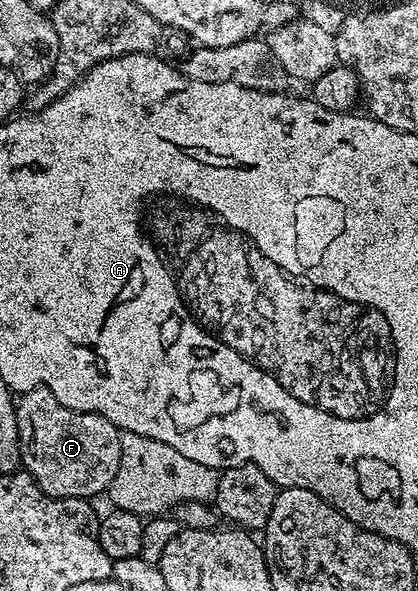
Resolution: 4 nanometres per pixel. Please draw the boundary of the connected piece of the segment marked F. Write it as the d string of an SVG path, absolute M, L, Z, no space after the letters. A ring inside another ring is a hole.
M35 387L19 396L16 420L23 470L34 477L47 495L92 501L95 495L107 492L122 457L119 427L100 415L62 405L48 387Z

